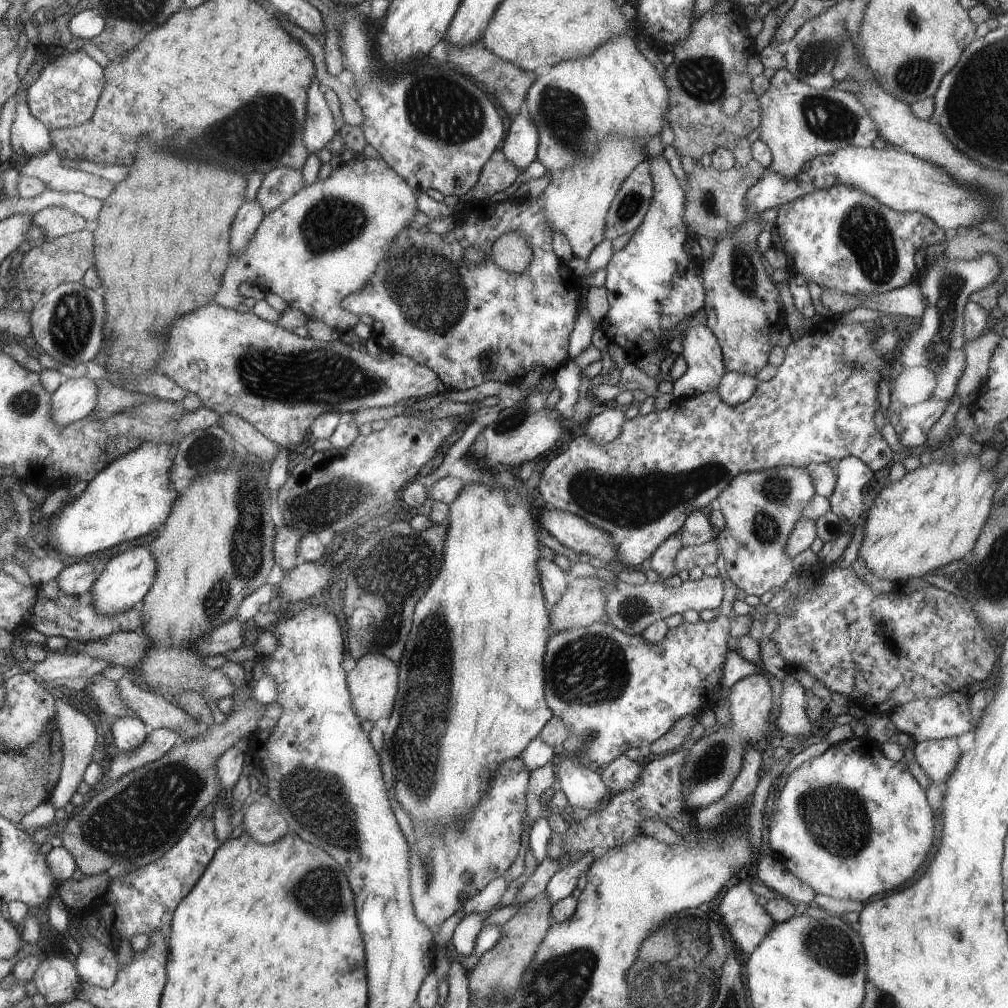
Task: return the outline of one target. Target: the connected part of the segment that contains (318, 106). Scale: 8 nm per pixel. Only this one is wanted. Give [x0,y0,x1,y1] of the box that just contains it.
[303,84,336,155]

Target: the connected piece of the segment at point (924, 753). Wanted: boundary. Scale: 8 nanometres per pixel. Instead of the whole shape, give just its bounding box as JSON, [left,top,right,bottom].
[913,737,963,784]

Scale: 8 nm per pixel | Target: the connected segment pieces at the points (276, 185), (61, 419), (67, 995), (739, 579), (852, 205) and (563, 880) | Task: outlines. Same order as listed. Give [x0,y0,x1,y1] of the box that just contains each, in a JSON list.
[[255,167,304,215],[51,377,101,426],[30,954,81,1006],[715,467,816,597],[771,183,949,294],[543,852,594,903]]

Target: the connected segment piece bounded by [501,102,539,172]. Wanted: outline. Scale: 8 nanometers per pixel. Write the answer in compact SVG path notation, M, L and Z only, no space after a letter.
M524 102L521 111L512 120L509 135L501 152L520 172L523 172L536 160L539 145L539 132L529 117L527 104Z

